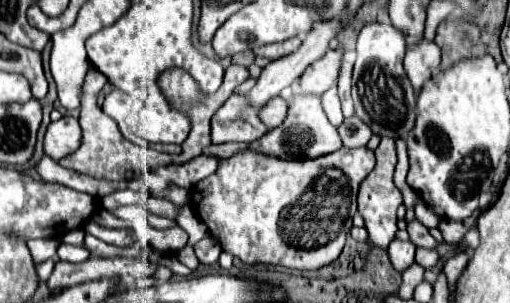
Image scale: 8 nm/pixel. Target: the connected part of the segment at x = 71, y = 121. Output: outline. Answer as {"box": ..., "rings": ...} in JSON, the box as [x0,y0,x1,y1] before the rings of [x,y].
{"box":[45,115,81,161],"rings":[[[63,115],[59,121],[49,123],[45,133],[45,153],[59,161],[69,153],[77,151],[81,145],[81,127],[79,121],[71,115]]]}

